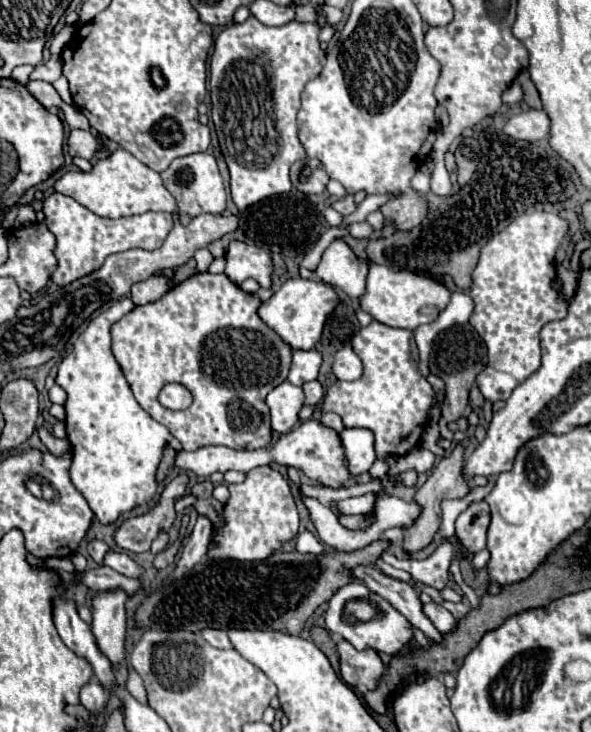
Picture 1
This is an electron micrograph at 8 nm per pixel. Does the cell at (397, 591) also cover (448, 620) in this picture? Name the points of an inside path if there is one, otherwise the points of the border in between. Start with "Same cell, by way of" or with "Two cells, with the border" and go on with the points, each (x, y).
Two cells, with the border (423, 604), (422, 611), (425, 611), (425, 614), (433, 622), (434, 627), (444, 635)

